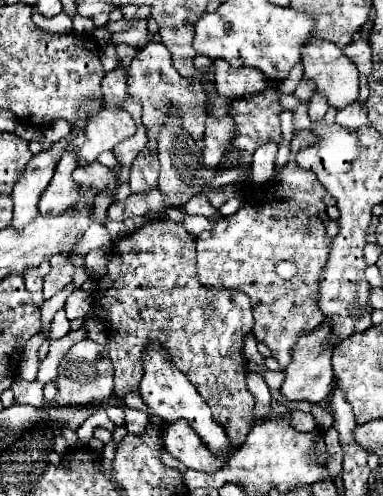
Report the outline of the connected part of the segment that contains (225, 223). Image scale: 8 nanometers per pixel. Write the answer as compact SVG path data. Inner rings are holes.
M308 129L296 131L290 141L288 163L284 165L280 175L274 177L274 183L278 183L278 185L258 187L258 185L252 185L252 177L248 175L248 179L242 181L244 193L240 195L240 201L244 201L244 205L234 215L222 217L216 223L216 227L212 229L210 239L196 239L196 253L198 253L196 271L198 271L200 283L206 289L234 289L234 291L242 291L250 297L252 313L254 313L252 333L254 333L256 341L270 347L272 357L280 363L282 369L286 369L286 365L290 361L290 349L292 349L294 341L298 337L314 331L322 323L322 313L320 313L316 301L318 301L318 277L324 269L324 261L328 259L328 243L324 237L326 235L324 223L318 219L318 215L326 209L326 205L322 203L326 189L316 179L316 173L300 169L294 161L296 153L300 149L312 145L314 139L316 139L316 135ZM280 261L296 263L296 267L298 267L296 277L292 277L292 279L278 277L274 271L274 265Z

